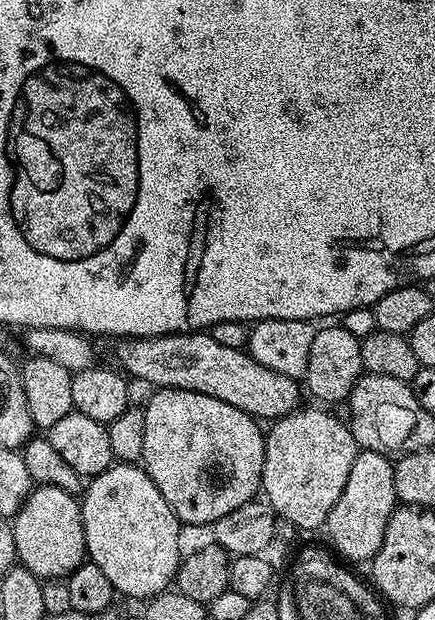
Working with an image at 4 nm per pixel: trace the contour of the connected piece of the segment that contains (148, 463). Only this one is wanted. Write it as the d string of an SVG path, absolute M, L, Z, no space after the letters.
M162 385L152 388L143 399L143 408L137 412L141 425L138 470L145 482L159 494L176 523L184 528L222 528L225 520L241 513L241 509L264 494L269 469L268 432L264 424L249 413L241 413L241 409L233 409L233 405L221 405L221 401L205 397L205 393Z

